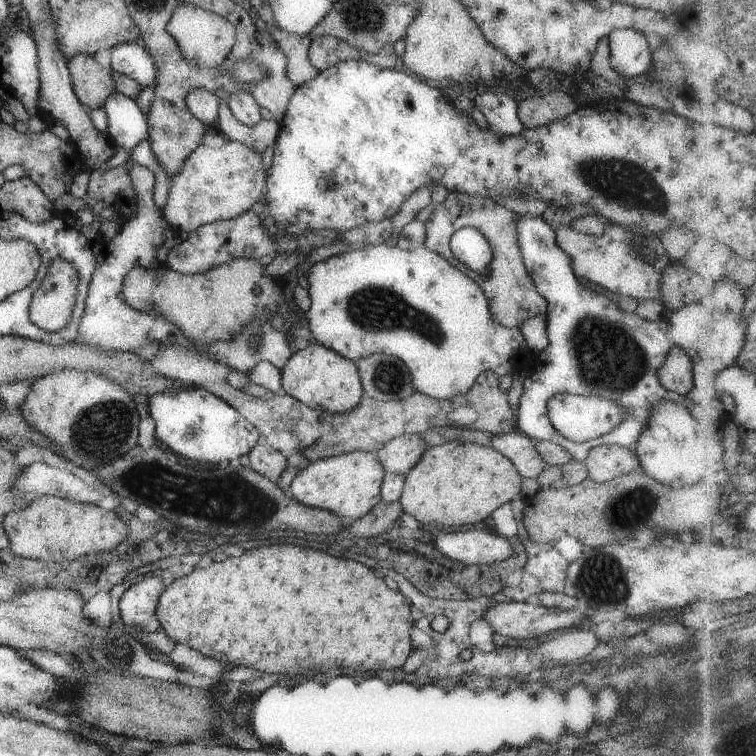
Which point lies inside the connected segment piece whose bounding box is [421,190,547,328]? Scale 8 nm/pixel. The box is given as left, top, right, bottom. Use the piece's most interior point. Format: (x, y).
(512, 297)

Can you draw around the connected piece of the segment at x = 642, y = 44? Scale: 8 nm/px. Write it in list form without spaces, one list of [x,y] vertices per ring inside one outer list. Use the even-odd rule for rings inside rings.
[[[615,28],[609,32],[609,65],[620,77],[634,81],[652,68],[645,36],[632,29]]]

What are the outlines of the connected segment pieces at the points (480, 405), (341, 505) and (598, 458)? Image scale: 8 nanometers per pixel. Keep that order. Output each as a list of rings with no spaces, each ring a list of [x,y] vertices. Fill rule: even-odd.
[[[489,372],[475,377],[470,386],[471,404],[477,410],[477,428],[492,435],[515,429],[515,412],[509,408],[505,394],[497,388],[497,378]]]
[[[351,451],[309,463],[293,478],[287,493],[306,507],[326,510],[340,516],[343,520],[355,521],[380,501],[380,486],[385,473],[375,451]]]
[[[600,444],[591,447],[583,460],[586,476],[594,483],[604,483],[613,477],[639,469],[638,458],[627,447]]]

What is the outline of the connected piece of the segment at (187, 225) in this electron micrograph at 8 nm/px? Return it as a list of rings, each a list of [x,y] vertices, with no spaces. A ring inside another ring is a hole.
[[[227,141],[219,148],[200,144],[181,162],[179,172],[168,178],[167,199],[160,210],[163,220],[181,237],[205,224],[235,218],[260,200],[265,174],[260,154],[255,154],[251,148],[239,142]]]

